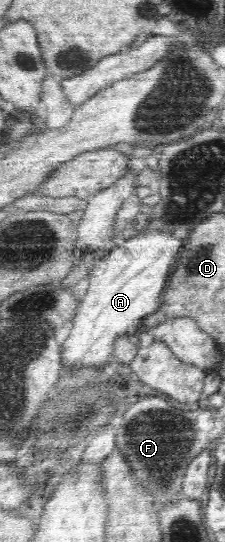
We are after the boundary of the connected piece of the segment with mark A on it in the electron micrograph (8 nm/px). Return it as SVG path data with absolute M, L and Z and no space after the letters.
M142 231L140 235L116 245L104 254L104 259L95 262L89 271L86 295L72 318L74 325L60 347L64 365L62 373L73 368L106 365L112 351L104 349L114 347L116 339L128 335L132 329L139 331L142 328L142 319L160 308L167 278L185 243L185 240L164 231Z

